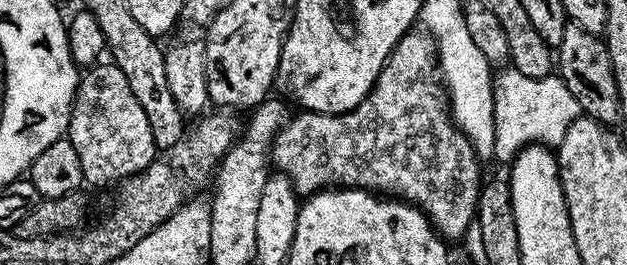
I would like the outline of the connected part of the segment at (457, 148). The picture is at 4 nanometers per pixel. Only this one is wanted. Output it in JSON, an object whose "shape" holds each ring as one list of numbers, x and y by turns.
{"shape":[[412,28,398,41,373,88,356,108,343,114,298,112,289,119,269,144,268,158,273,169,286,175,302,196,317,194,335,184,397,196,417,206,443,239,465,239,476,218,478,191,484,175,478,171,480,159,474,153,474,145,454,125,448,95,436,73,437,66,438,45,429,30]]}

